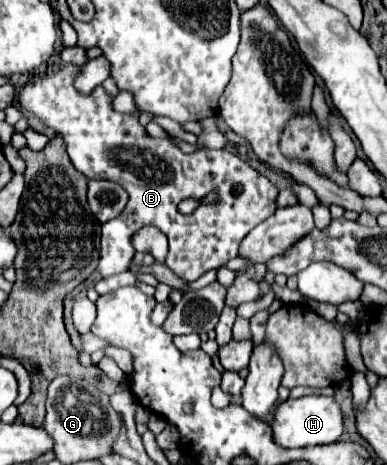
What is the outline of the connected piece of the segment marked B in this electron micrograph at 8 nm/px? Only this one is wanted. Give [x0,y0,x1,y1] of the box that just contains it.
[17,63,279,281]

